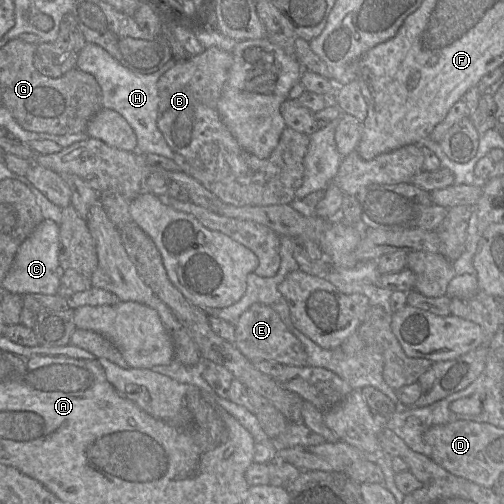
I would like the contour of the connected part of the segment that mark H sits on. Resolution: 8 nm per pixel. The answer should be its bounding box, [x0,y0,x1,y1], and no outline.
[76,43,180,159]

